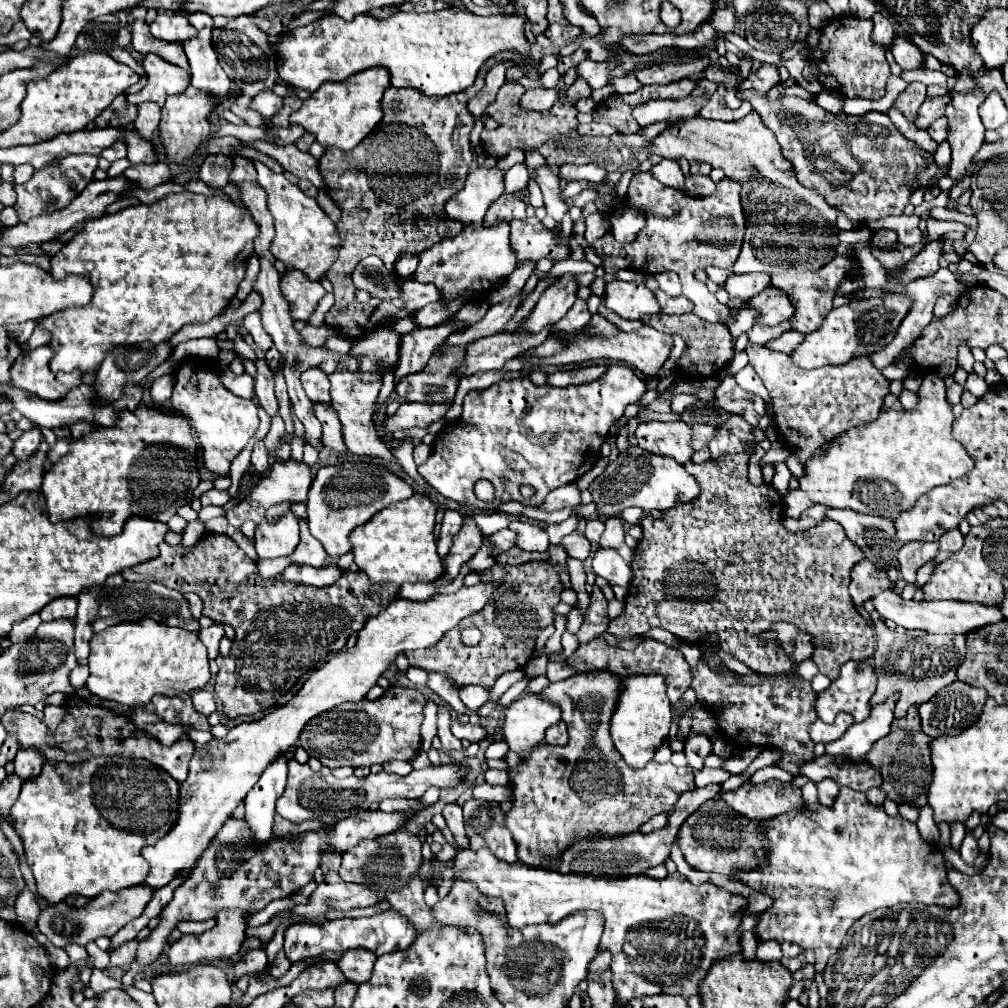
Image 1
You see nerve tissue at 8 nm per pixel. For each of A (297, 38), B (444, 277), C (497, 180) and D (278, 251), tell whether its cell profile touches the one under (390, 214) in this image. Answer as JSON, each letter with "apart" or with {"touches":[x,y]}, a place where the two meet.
{"A":{"touches":[433,95]},"B":{"touches":[441,240]},"C":{"touches":[453,196]},"D":{"touches":[338,249]}}

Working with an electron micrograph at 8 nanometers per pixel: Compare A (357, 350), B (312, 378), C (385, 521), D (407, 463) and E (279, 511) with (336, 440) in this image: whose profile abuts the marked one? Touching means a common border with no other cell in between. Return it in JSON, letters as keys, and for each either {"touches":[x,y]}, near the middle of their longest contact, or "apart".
{"A":{"touches":[340,428]},"B":{"touches":[321,405]},"C":"apart","D":"apart","E":"apart"}

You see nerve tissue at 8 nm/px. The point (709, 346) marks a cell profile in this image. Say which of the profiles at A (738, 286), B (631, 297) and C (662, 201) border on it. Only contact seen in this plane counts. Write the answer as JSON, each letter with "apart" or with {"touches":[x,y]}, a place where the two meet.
{"A":"apart","B":{"touches":[649,314]},"C":{"touches":[707,320]}}

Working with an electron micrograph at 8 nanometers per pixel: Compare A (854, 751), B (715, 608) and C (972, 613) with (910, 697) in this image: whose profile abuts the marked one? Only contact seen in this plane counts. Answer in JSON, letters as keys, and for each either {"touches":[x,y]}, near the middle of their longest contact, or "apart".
{"A":{"touches":[888,697]},"B":{"touches":[875,641]},"C":{"touches":[947,634]}}

